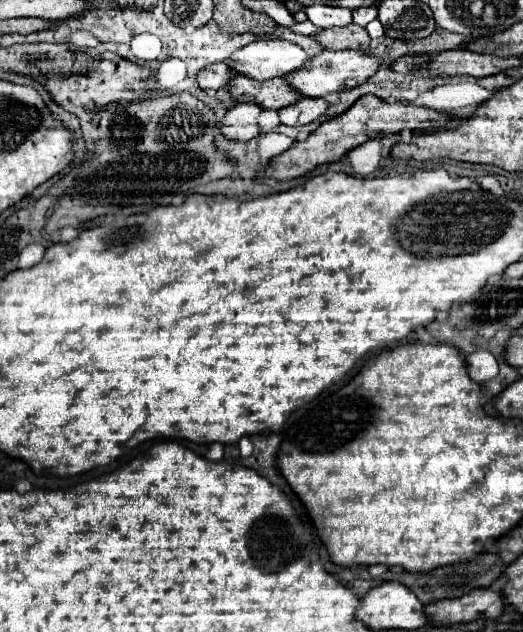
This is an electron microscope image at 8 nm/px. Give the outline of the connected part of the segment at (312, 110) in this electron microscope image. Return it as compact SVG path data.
M305 97L285 109L279 109L279 117L281 117L283 125L299 127L299 125L307 125L307 123L323 117L327 109L329 109L329 101Z

